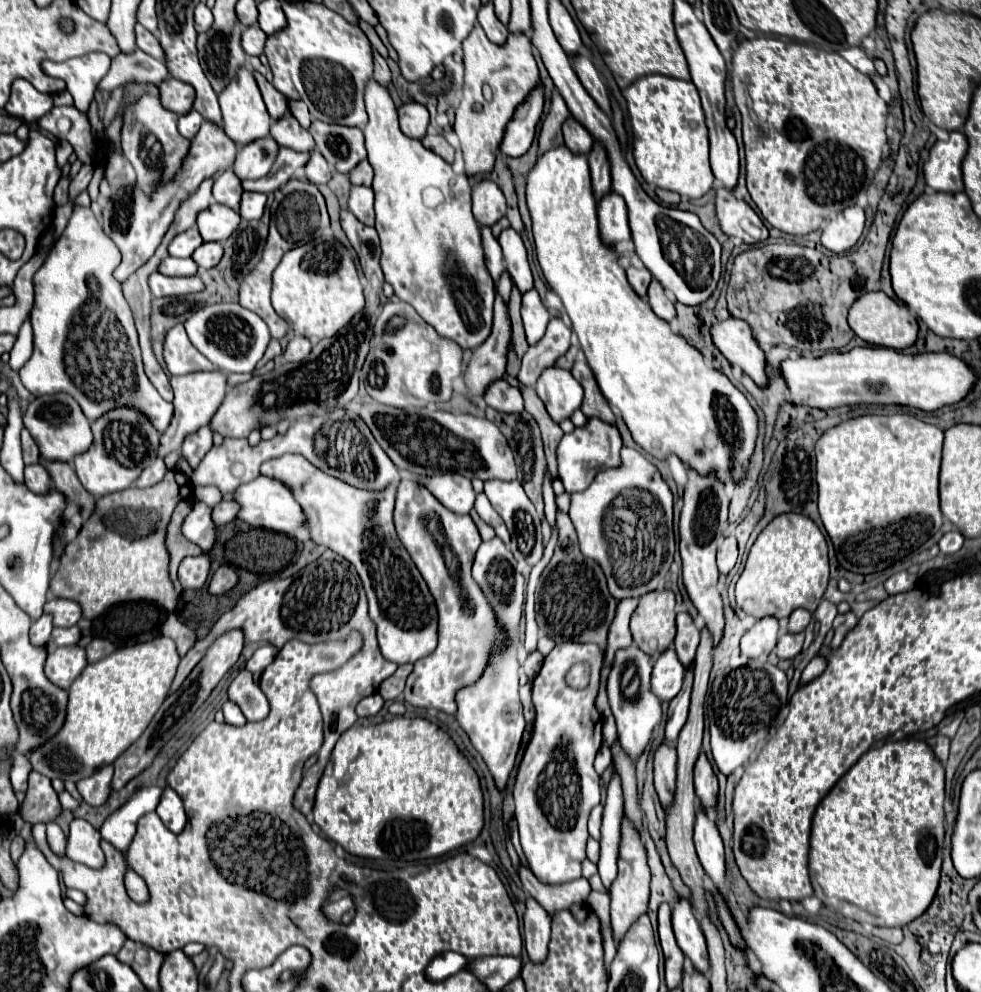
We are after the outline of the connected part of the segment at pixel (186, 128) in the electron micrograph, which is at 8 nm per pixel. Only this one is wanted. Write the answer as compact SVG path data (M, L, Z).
M191 110L189 114L179 116L179 132L181 132L187 140L191 140L191 138L195 138L195 134L199 132L201 122L203 122L203 116L201 116L197 110Z

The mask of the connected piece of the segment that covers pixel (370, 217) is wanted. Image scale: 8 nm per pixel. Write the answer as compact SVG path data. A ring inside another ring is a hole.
M353 186L349 196L349 210L367 226L375 224L373 212L373 190L367 186Z

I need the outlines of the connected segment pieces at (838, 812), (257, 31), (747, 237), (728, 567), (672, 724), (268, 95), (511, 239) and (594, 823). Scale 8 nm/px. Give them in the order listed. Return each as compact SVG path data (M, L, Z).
M903 738L897 742L887 742L885 746L873 748L867 754L863 754L859 762L833 786L833 790L817 806L813 828L811 828L811 852L809 852L809 876L811 876L815 896L821 898L825 906L835 908L845 918L853 918L855 922L861 922L861 924L869 922L873 926L905 926L907 922L913 922L915 918L919 918L919 914L923 914L923 910L927 910L927 906L931 904L939 886L939 874L941 874L941 862L943 862L941 846L945 836L943 802L945 802L945 768L933 756L931 746L927 746L925 742L915 738Z
M249 26L243 30L243 38L241 38L241 46L247 54L251 56L261 56L263 46L265 46L267 34L259 28L259 26Z
M719 188L715 206L719 224L727 236L737 236L745 244L757 244L769 238L769 230L755 210L745 200L737 200L733 192Z
M727 536L717 550L717 568L721 574L729 574L737 564L737 540L735 536Z
M693 664L685 668L685 682L679 694L669 702L669 712L667 712L667 726L665 726L665 738L675 740L687 720L689 714L689 696L691 696L691 686L693 686Z
M253 70L253 76L255 76L255 80L257 80L257 86L259 86L261 94L263 94L263 100L265 100L265 104L267 104L267 110L269 110L271 118L273 118L273 120L279 120L281 116L285 116L285 114L289 112L289 108L287 108L287 98L285 98L263 74L259 74L257 70Z
M507 228L499 236L499 244L503 248L503 258L505 258L505 268L511 274L517 290L525 294L527 290L533 288L533 274L527 262L527 250L521 240L521 236L513 230Z
M595 806L591 810L591 816L589 816L589 836L593 838L599 838L599 828L601 828L601 812L603 812L603 806Z

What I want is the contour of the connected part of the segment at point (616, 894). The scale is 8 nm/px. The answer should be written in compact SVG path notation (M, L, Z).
M623 818L623 828L621 828L623 840L619 848L619 876L615 878L609 896L611 896L611 928L613 928L613 938L615 944L621 942L623 934L629 930L629 926L647 912L647 902L649 902L649 884L651 884L651 872L647 866L647 852L645 844L641 842L641 836L635 832L631 822Z

